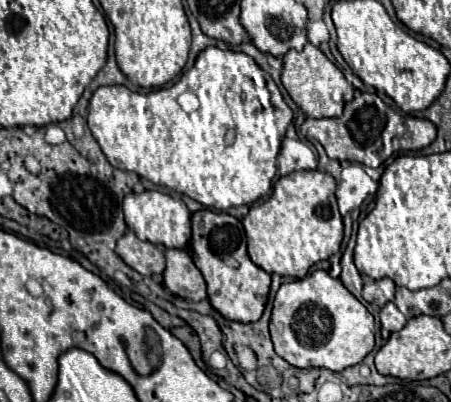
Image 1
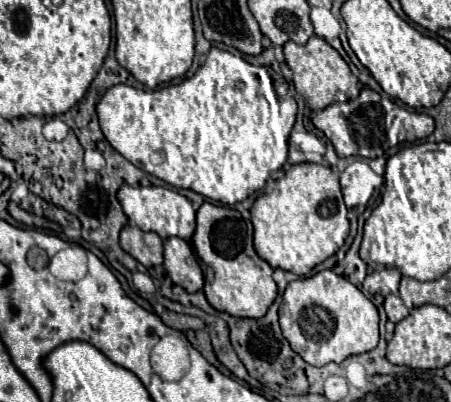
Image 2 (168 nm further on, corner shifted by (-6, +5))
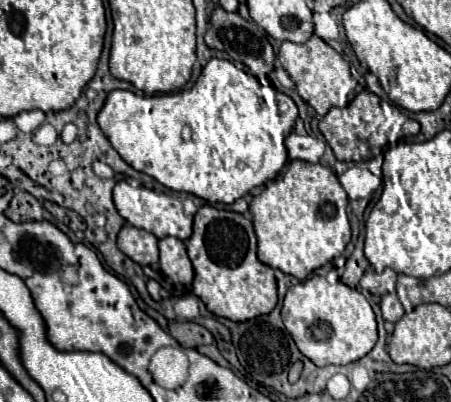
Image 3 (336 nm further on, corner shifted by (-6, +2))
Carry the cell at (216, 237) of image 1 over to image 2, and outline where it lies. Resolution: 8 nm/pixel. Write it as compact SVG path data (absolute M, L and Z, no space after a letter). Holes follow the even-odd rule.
M204 201L196 211L196 231L190 243L200 259L204 273L202 291L210 305L232 317L264 317L278 289L272 279L272 267L254 251L252 225L236 209Z

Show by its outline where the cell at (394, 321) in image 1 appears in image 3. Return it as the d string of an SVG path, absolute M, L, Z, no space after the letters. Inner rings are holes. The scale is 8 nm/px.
M396 294L382 296L380 308L382 308L384 320L388 320L388 322L398 322L404 316L404 308L402 308L402 304L400 304L400 300L398 300Z

